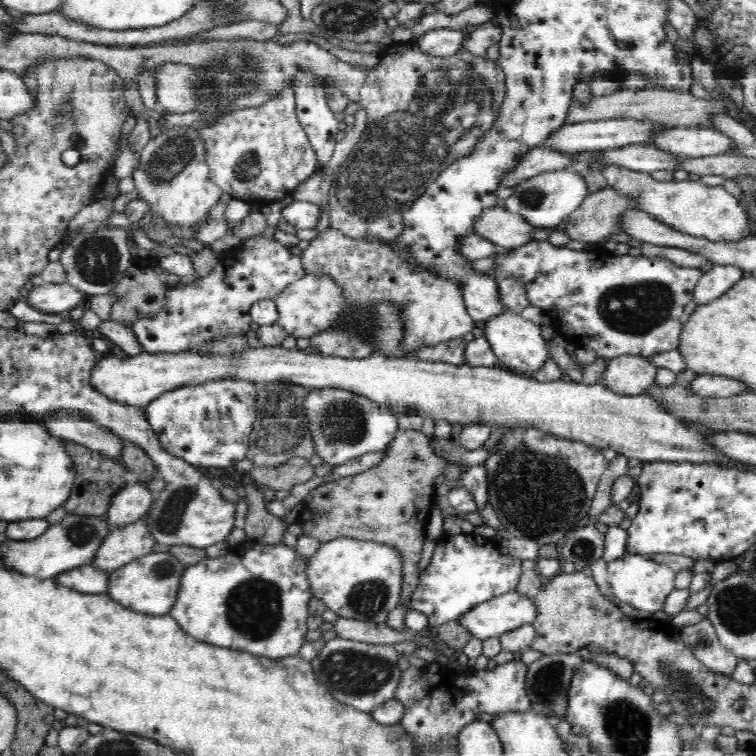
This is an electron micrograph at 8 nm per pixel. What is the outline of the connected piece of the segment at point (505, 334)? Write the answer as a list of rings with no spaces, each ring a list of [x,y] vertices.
[[[502,313],[483,322],[483,336],[490,343],[491,349],[499,360],[498,366],[506,366],[507,370],[526,374],[539,371],[547,362],[548,345],[542,337],[540,326],[525,319],[521,315]]]

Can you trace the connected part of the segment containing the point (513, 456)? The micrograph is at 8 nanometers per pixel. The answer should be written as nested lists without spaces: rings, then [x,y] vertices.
[[[507,427],[502,434],[502,438],[496,443],[495,451],[485,460],[484,465],[486,467],[487,478],[487,495],[489,498],[490,505],[494,509],[497,519],[501,522],[501,529],[508,531],[510,537],[517,537],[520,539],[533,539],[538,542],[538,545],[548,545],[549,543],[555,544],[558,538],[565,538],[574,529],[581,528],[586,521],[586,514],[589,512],[590,505],[603,472],[607,470],[608,464],[615,458],[617,452],[614,452],[612,448],[594,447],[580,441],[573,441],[557,436],[551,435],[550,433],[541,431],[536,428],[512,428]]]

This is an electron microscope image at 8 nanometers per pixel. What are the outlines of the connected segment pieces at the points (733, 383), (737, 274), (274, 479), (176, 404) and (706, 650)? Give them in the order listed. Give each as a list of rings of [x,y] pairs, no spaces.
[[[708,374],[697,375],[697,377],[690,382],[689,388],[696,396],[701,397],[731,397],[748,392],[747,386],[742,380]]]
[[[716,264],[698,280],[693,292],[694,304],[701,306],[712,303],[718,296],[728,292],[742,278],[744,270],[734,264]]]
[[[294,457],[276,466],[254,466],[249,476],[261,488],[290,490],[315,476],[314,468],[307,458]]]
[[[230,378],[179,386],[147,404],[146,420],[166,452],[194,466],[234,467],[251,447],[258,387],[252,381]]]
[[[708,618],[680,629],[681,640],[694,656],[713,671],[730,675],[740,660],[719,642],[713,624]]]

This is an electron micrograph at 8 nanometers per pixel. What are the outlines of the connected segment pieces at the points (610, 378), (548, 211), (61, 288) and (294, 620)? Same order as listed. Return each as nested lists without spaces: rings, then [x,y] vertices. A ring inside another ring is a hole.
[[[622,354],[607,362],[603,380],[598,379],[598,383],[623,396],[645,394],[646,388],[655,382],[657,370],[649,357]]]
[[[560,169],[537,174],[514,186],[513,194],[505,200],[505,208],[523,216],[531,225],[551,228],[562,226],[568,215],[587,198],[588,187],[578,169]]]
[[[44,283],[28,291],[26,303],[44,313],[68,313],[71,309],[85,303],[88,295],[75,286]]]
[[[255,543],[244,548],[243,553],[226,553],[218,558],[206,557],[197,564],[188,566],[180,580],[179,594],[168,615],[174,617],[181,629],[196,641],[216,647],[244,651],[269,659],[284,659],[299,654],[304,638],[309,631],[306,620],[311,585],[308,584],[309,560],[298,558],[294,548],[284,544],[268,545]]]

